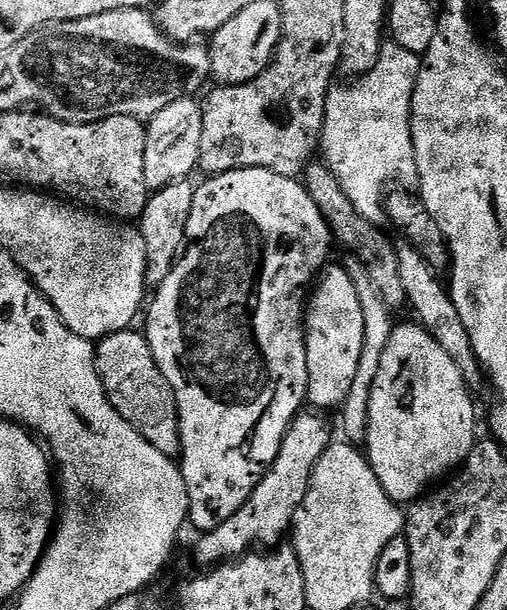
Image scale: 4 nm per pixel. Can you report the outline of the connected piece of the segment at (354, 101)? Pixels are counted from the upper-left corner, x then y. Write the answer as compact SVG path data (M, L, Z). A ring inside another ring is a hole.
M388 41L380 49L380 59L372 69L359 76L349 87L337 86L328 92L326 97L326 113L324 114L324 133L322 136L322 155L327 166L339 168L340 151L344 154L344 168L339 168L338 175L344 183L346 197L366 217L366 221L380 225L385 222L386 211L382 206L388 175L396 179L412 179L414 175L414 147L412 145L412 94L416 88L416 78L422 66L421 56L410 53L410 49L402 49L402 45ZM356 167L364 167L364 179L361 183L350 183L348 179L356 179L360 171Z

